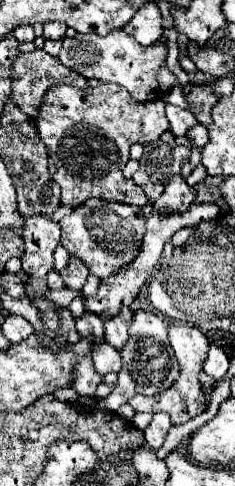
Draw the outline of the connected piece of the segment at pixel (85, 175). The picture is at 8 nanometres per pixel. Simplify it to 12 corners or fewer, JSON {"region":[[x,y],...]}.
{"region":[[117,84],[53,86],[35,118],[61,204],[145,206],[123,168],[169,122]]}

